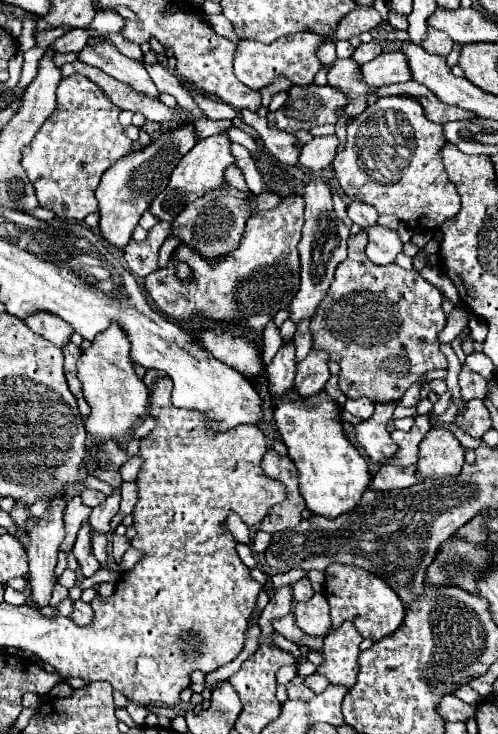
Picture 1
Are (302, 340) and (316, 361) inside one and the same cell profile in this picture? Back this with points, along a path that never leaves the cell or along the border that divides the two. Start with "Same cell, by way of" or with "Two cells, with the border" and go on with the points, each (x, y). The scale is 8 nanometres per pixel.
Two cells, with the border (296, 363), (301, 363), (303, 360), (305, 360), (305, 358), (309, 355), (309, 352), (311, 352), (312, 349)

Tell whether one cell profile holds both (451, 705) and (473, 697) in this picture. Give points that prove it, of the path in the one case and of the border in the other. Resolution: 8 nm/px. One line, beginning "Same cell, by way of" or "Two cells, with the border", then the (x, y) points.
Two cells, with the border (453, 694), (454, 696), (457, 696), (460, 700), (463, 700), (466, 704), (470, 704), (470, 706), (476, 706)

